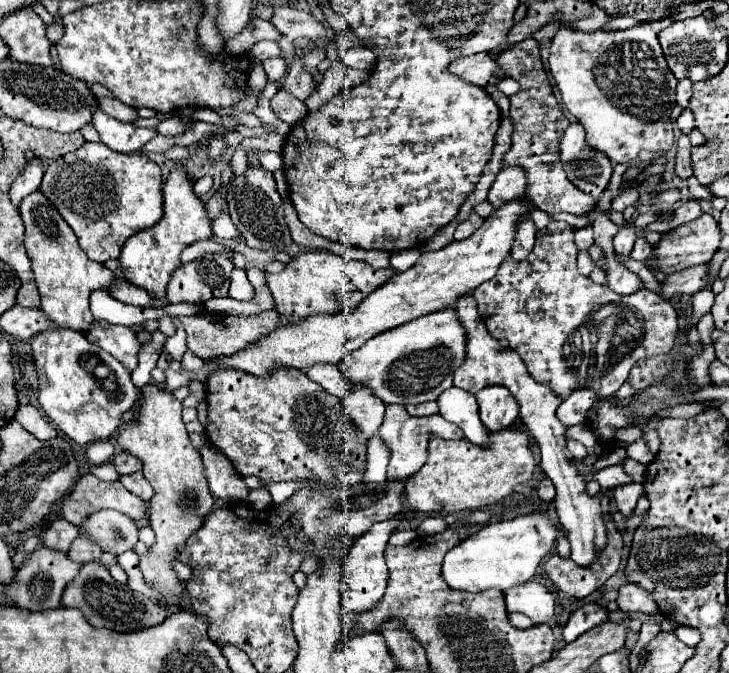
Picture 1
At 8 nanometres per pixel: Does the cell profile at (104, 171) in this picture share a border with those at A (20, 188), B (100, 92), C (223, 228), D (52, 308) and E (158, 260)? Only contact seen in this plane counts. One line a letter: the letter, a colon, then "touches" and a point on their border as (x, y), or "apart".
A: touches (42, 176)
B: apart
C: apart
D: touches (70, 227)
E: touches (148, 226)

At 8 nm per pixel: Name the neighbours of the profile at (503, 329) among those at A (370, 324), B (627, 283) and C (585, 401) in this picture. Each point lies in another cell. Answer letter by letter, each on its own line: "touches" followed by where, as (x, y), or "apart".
A: touches (491, 277)
B: touches (619, 293)
C: touches (582, 388)

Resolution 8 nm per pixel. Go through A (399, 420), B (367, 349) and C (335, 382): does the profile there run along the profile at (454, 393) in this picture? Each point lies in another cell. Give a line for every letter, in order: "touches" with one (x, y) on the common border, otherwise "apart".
A: touches (452, 423)
B: touches (443, 391)
C: apart

